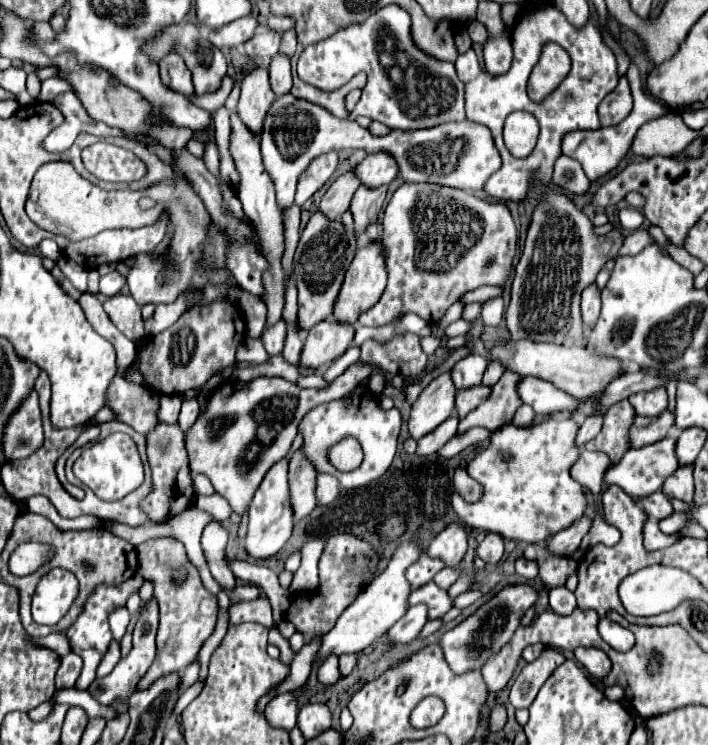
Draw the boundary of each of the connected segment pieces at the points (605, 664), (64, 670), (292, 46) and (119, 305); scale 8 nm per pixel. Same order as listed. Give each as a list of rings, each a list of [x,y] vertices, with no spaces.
[[[578,647],[574,651],[576,659],[584,665],[584,669],[596,677],[596,679],[604,679],[612,667],[608,655],[602,649],[594,649],[594,647]]]
[[[68,653],[66,657],[62,657],[60,661],[60,669],[56,673],[56,689],[66,689],[66,687],[72,687],[78,679],[82,671],[82,661],[78,655],[74,653]]]
[[[290,29],[290,31],[282,33],[282,41],[280,41],[280,51],[278,53],[286,55],[286,57],[292,57],[294,51],[296,51],[296,31]]]
[[[116,295],[112,299],[104,299],[102,303],[106,315],[116,325],[120,333],[124,333],[130,341],[144,339],[144,323],[140,315],[140,305],[130,295]]]

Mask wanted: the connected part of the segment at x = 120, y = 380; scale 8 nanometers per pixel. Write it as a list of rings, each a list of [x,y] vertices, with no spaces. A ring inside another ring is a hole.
[[[120,371],[108,385],[106,407],[112,409],[118,421],[130,425],[138,433],[146,433],[158,421],[158,395],[148,393],[142,385],[124,379]]]

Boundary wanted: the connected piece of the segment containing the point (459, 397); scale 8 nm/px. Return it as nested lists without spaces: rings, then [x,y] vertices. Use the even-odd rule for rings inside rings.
[[[484,385],[460,389],[456,393],[456,415],[458,415],[458,419],[462,419],[468,411],[476,409],[476,405],[480,405],[480,401],[484,401],[484,397],[488,397],[488,387],[484,387]]]

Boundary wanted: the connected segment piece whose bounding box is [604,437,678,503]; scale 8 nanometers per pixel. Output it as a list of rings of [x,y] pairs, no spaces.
[[[666,437],[658,443],[646,445],[642,449],[628,449],[616,465],[610,465],[606,469],[604,483],[606,485],[618,485],[638,503],[640,499],[660,491],[666,477],[670,477],[678,469],[678,461],[676,461],[676,455],[674,455],[674,445],[676,445],[676,441],[672,437]]]

